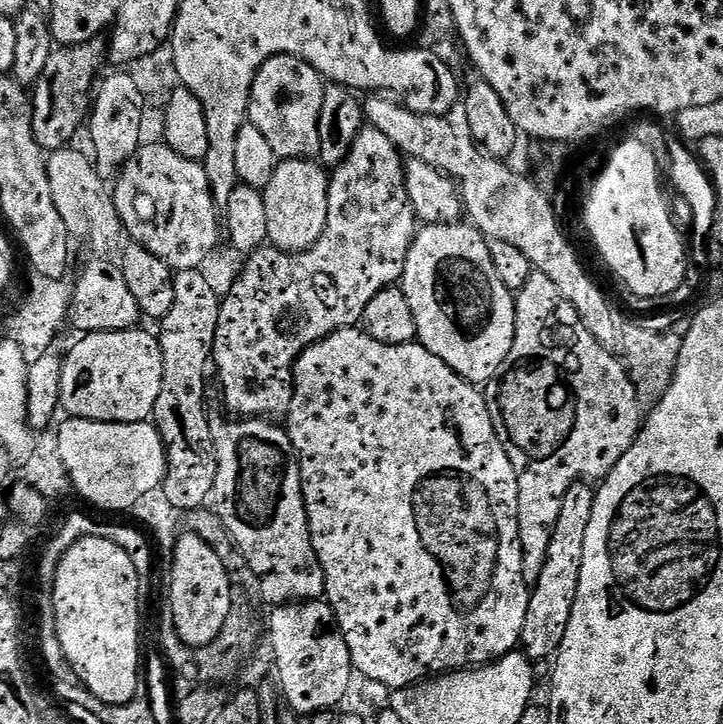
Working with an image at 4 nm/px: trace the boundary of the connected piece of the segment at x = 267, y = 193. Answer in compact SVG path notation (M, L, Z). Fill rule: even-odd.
M315 159L280 160L274 178L262 189L266 202L268 239L283 252L305 252L322 238L328 226L328 181L325 165Z

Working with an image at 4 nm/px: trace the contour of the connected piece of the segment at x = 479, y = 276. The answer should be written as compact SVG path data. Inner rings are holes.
M468 222L424 224L417 231L408 255L402 287L414 314L416 340L423 348L442 358L450 370L454 370L469 384L484 386L500 375L514 346L516 298L506 282L498 278L494 258L490 258L490 243L479 228Z

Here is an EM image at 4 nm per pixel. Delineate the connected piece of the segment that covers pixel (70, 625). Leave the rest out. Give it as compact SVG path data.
M96 536L82 537L81 540L74 543L74 546L70 547L70 550L66 551L61 564L58 566L57 580L54 582L53 588L52 604L54 614L57 616L58 642L61 643L65 658L69 660L69 664L76 672L81 685L98 698L102 698L102 702L107 704L125 704L130 702L130 698L134 698L142 688L142 660L140 664L140 589L142 589L142 583L139 580L135 562L132 561L132 554L126 548L116 545L106 538Z

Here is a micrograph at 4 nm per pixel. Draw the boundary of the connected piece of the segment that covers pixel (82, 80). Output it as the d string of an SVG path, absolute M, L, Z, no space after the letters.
M100 38L85 44L60 46L50 54L50 62L46 62L46 70L42 78L30 92L32 129L45 153L49 154L60 148L69 147L75 141L72 139L75 138L76 131L83 124L85 127L90 116L94 89L101 75L100 67L103 64L106 64L106 44Z

